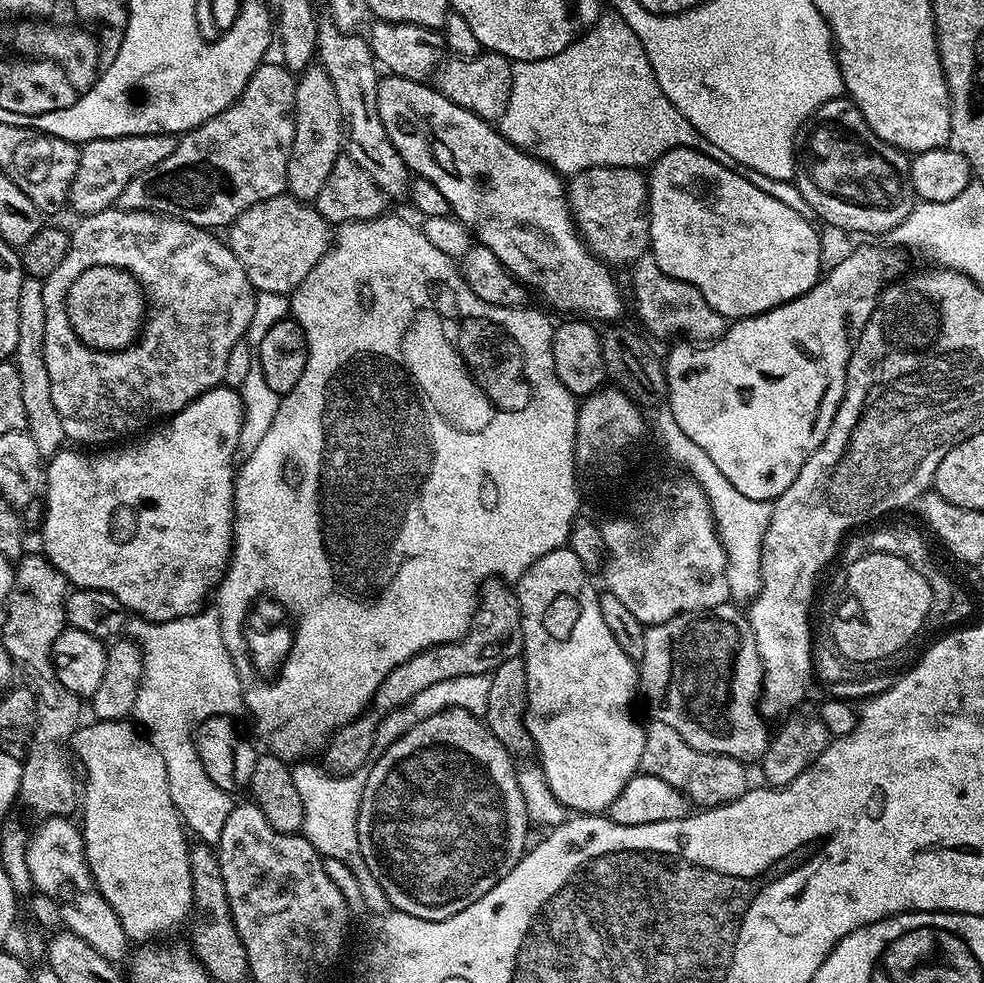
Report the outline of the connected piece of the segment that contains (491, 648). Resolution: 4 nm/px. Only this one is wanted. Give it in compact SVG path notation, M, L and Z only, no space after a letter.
M499 578L485 580L480 585L476 612L468 624L468 633L462 639L453 640L450 644L424 648L406 662L396 666L386 676L382 686L378 686L374 697L374 708L377 708L380 714L387 714L397 706L410 703L418 694L422 694L422 690L438 682L470 674L489 675L495 668L502 666L502 662L520 656L523 650L522 614L515 587Z

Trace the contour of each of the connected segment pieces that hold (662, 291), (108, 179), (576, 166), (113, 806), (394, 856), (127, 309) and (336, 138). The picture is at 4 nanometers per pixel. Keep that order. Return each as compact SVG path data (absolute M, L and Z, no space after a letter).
M652 255L641 256L635 264L631 265L630 272L632 272L632 296L636 299L636 312L640 315L641 322L644 323L643 331L649 337L680 336L676 338L683 338L685 341L703 346L724 335L726 331L725 316L718 314L718 310L714 310L714 306L710 306L710 302L706 302L706 298L702 298L700 291L694 286L690 286L690 282L682 282L678 278L666 274Z
M171 132L87 141L80 148L78 170L68 191L70 208L85 217L113 207L119 201L122 190L126 190L126 186L130 186L130 182L138 178L138 174L158 166L158 162L163 162L170 158L170 154L174 154L176 141L177 137Z
M611 10L601 11L592 27L570 46L566 46L558 54L541 60L518 60L512 65L512 89L510 102L506 106L506 114L498 122L498 131L510 141L514 147L536 157L549 168L560 173L561 177L571 178L579 172L591 168L639 168L651 166L662 154L675 148L693 148L698 154L706 154L706 158L714 158L718 166L726 166L726 170L736 170L751 182L758 190L770 194L770 198L778 198L790 206L802 218L815 221L815 210L808 205L797 190L792 180L770 178L766 174L758 174L758 170L750 170L750 166L737 164L726 150L714 146L682 114L672 105L670 98L662 94L662 86L658 86L658 78L654 78L654 70L650 66L650 58L646 58L646 50L642 50L642 42L638 42L638 34L630 30L626 22Z
M96 720L92 724L85 723L76 729L75 736L70 740L70 748L76 751L76 756L80 759L80 764L84 767L84 784L82 780L82 812L84 808L84 824L82 823L82 835L84 838L84 853L88 869L92 871L92 877L96 883L96 888L110 902L114 914L118 914L120 924L126 930L129 941L132 942L152 942L155 936L160 936L163 932L172 932L184 919L189 919L192 912L192 879L190 878L190 836L184 826L184 821L180 819L180 812L174 806L172 795L170 794L170 782L166 774L166 762L162 762L162 754L158 754L156 747L139 727L123 720Z
M447 708L445 712L434 714L425 720L419 720L410 731L393 740L383 749L384 753L375 757L374 763L369 767L369 776L365 780L365 790L359 793L359 808L356 816L358 842L360 843L360 856L365 859L370 874L381 883L386 898L391 907L397 912L405 912L414 918L423 920L445 920L478 902L490 891L514 866L519 862L525 850L523 843L526 832L530 827L526 802L522 798L522 790L518 790L516 781L517 765L514 763L512 753L506 751L502 742L494 738L487 723L481 717L470 714L461 708Z
M94 266L74 277L66 310L78 339L100 352L120 352L136 343L146 323L146 292L144 296L140 284L132 273L114 266Z
M319 62L299 73L292 117L296 125L288 159L287 191L296 200L314 202L330 170L334 170L334 162L342 154L344 142L344 131L340 129L342 110L338 110L338 94L334 94L334 82L330 82L330 74L326 74Z

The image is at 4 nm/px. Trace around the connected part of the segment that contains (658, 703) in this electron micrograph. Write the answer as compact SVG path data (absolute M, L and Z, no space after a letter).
M731 603L719 604L713 608L704 608L701 612L683 612L661 624L647 625L644 630L642 658L638 662L638 684L642 689L642 700L648 703L649 717L658 722L666 722L666 726L674 726L674 730L678 730L678 734L682 734L682 738L686 738L686 742L690 742L690 746L694 746L694 750L722 754L745 762L759 761L767 750L770 728L768 732L767 726L764 725L765 717L758 707L764 686L764 667L762 658L758 654L758 642L754 638L751 626L748 625L747 615L739 607L733 606Z

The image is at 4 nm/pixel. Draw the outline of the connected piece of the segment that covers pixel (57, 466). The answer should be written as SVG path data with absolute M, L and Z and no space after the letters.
M218 387L209 392L203 392L198 399L192 400L181 412L167 421L168 429L165 432L149 431L141 444L133 448L120 448L117 452L112 450L96 450L91 456L88 450L61 450L51 457L46 464L46 503L44 505L44 532L43 555L56 565L57 570L63 574L67 583L73 589L89 588L102 590L114 594L118 602L129 613L137 617L161 624L167 620L177 620L183 616L193 616L195 612L205 607L204 599L213 595L214 589L224 579L225 571L230 563L234 537L232 535L232 521L234 519L234 501L236 498L236 485L234 483L233 456L238 446L239 431L242 430L243 403L237 389Z

